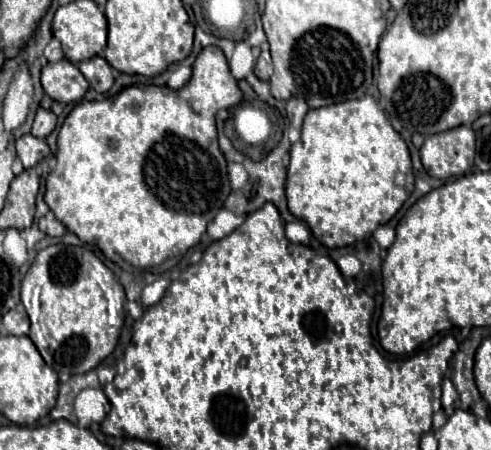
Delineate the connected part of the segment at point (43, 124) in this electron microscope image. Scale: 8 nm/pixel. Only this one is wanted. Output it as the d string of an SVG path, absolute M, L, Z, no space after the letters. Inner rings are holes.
M39 108L35 122L33 122L33 128L31 128L31 134L37 138L45 138L55 130L55 124L57 124L57 116L51 110Z

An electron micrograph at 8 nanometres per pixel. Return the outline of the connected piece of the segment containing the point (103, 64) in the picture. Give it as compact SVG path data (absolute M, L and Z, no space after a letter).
M101 56L79 62L79 70L83 72L83 76L91 84L91 88L97 92L107 92L113 86L113 68Z

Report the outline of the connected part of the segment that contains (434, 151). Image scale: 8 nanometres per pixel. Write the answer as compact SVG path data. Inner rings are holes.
M459 126L435 136L427 136L421 146L423 168L435 178L453 178L465 174L475 158L475 132L471 126Z

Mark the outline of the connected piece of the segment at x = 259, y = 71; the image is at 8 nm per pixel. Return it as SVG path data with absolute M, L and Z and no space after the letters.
M265 46L261 50L261 56L257 60L257 66L255 66L255 74L261 78L261 80L267 80L273 72L273 64L271 64L271 56L269 56L269 48Z

